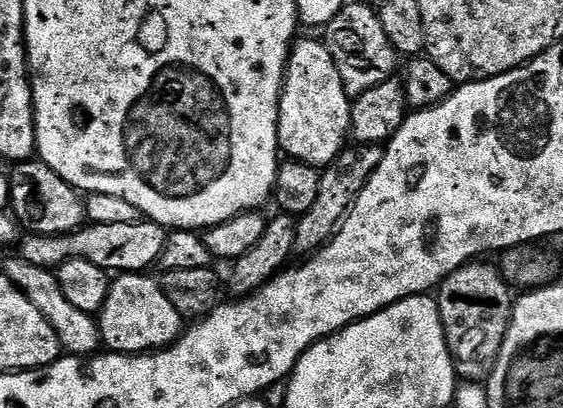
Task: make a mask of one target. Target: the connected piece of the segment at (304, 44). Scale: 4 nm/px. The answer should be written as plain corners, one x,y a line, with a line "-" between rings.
299,37
290,48
290,63
286,66
286,81
282,84
278,109
278,144
281,153
287,159
309,166
329,166
347,145
351,101
351,95
346,93
325,41

